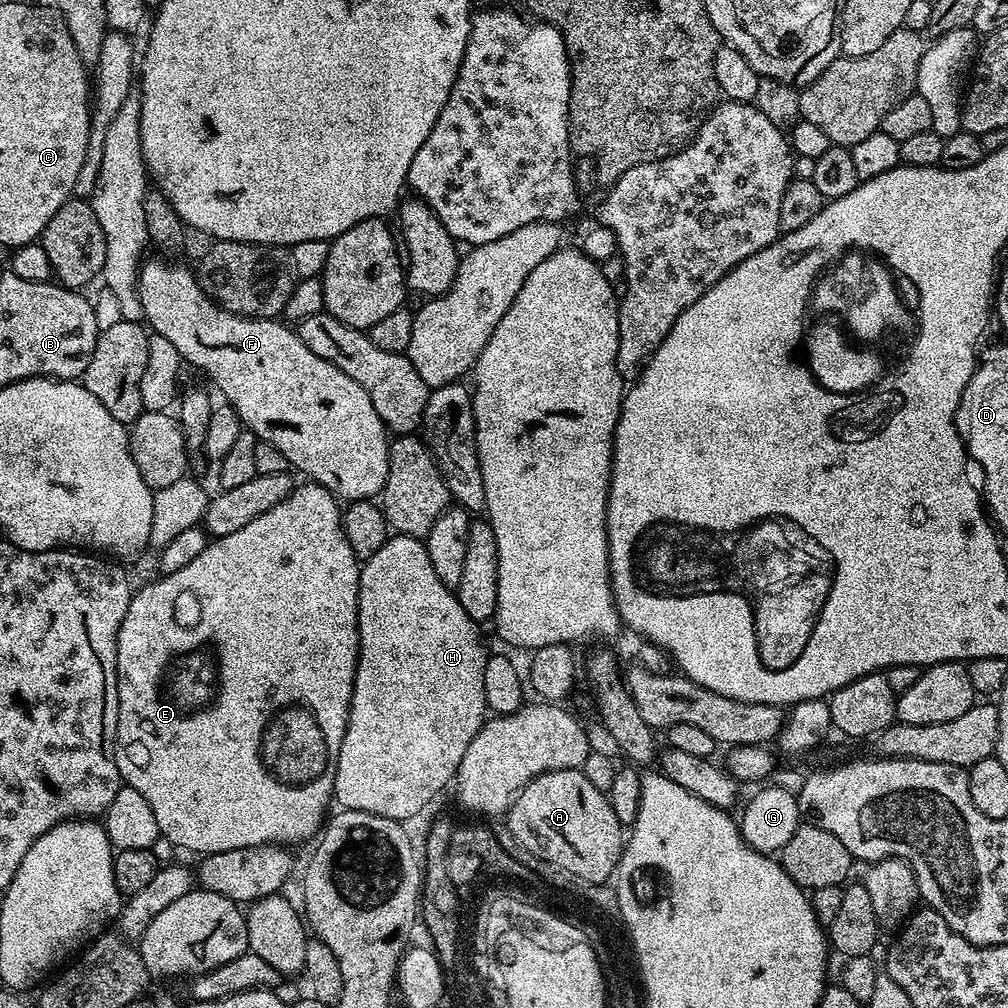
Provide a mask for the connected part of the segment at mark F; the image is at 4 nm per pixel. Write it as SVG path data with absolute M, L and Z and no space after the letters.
M148 258L141 263L140 281L136 284L136 288L140 291L140 301L142 302L142 310L144 311L144 320L147 327L155 335L165 336L178 350L181 361L185 365L193 364L196 368L204 368L205 374L216 383L217 390L224 395L221 397L231 404L234 411L238 414L241 425L247 431L253 432L257 440L265 440L270 442L270 446L275 446L286 457L289 465L293 469L297 468L304 475L304 478L307 478L313 484L322 485L325 490L344 502L372 500L379 497L383 493L386 474L388 473L390 433L384 427L382 418L378 418L378 410L374 410L374 402L370 402L370 394L366 394L366 390L362 390L362 386L358 386L358 382L354 382L354 378L342 374L342 370L338 370L338 366L326 362L326 358L318 358L318 354L314 354L314 350L310 350L310 346L306 346L306 342L302 342L302 338L297 336L287 323L284 323L285 325L279 324L281 321L276 318L271 320L253 320L250 316L236 316L232 312L227 312L226 309L218 307L205 294L197 273L193 269L191 272L190 269L183 268L180 264L167 264L167 259L158 259L162 260L151 260L151 258Z

